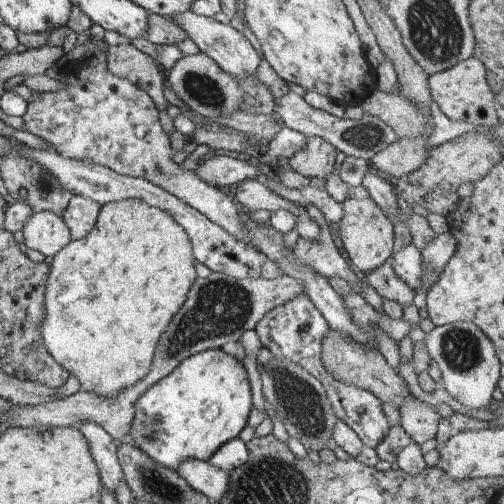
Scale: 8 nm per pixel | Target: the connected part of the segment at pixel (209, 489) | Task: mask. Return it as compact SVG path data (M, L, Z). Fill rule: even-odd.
M190 457L183 460L176 472L194 490L205 494L209 502L219 501L229 483L229 472L216 468L203 458Z

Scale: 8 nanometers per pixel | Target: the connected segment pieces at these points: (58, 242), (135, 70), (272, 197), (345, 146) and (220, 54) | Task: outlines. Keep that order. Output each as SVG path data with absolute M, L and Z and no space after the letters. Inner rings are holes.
M50 211L30 215L22 231L27 248L38 250L44 256L58 254L61 248L68 246L73 240L62 215Z
M126 41L110 46L107 52L107 67L114 76L129 80L141 88L154 101L158 110L166 110L169 102L162 91L166 82L156 67L153 57L140 52Z
M256 179L243 180L236 186L235 202L240 209L245 209L250 214L256 210L275 211L281 208L298 218L300 212L305 211L303 206L280 197Z
M288 91L276 100L274 112L283 120L283 126L296 129L307 137L320 137L329 142L337 151L344 152L347 157L364 159L370 162L373 156L382 152L388 145L394 144L397 134L381 118L365 112L360 119L344 119L336 117L321 109L315 109L302 95Z
M186 11L174 16L174 20L184 29L184 32L191 38L202 53L207 54L214 62L229 75L241 79L248 75L256 76L256 68L261 61L258 52L244 35L233 27L225 25L213 19L197 15L194 11Z

